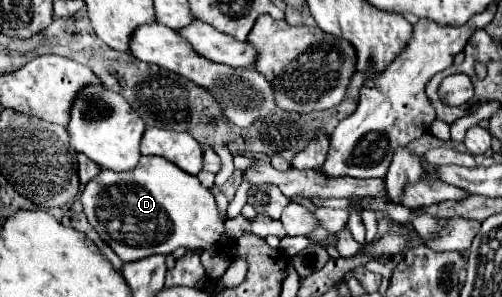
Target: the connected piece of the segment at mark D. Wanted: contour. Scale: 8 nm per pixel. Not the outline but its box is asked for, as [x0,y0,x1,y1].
[79,155,227,263]

